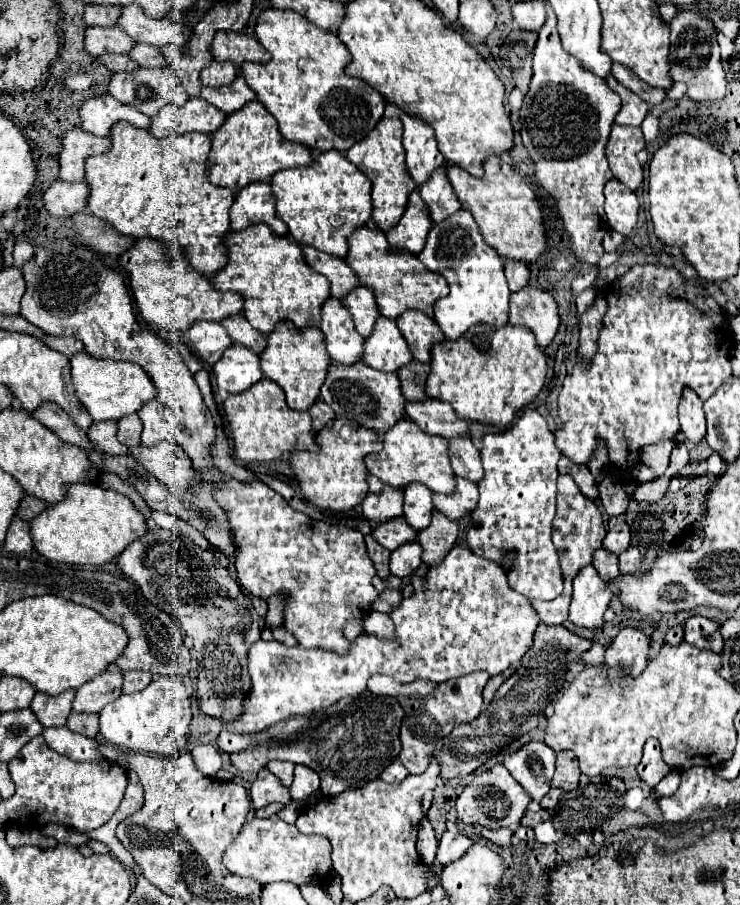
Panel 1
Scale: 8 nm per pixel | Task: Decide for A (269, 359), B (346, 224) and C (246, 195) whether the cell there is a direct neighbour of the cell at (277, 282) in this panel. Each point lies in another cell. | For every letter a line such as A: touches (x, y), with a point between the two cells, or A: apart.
A: touches (292, 325)
B: touches (295, 240)
C: touches (261, 224)

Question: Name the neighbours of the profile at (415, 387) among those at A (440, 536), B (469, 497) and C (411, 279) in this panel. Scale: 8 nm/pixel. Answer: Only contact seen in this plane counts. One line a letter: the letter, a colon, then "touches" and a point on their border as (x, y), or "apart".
A: apart
B: apart
C: apart

